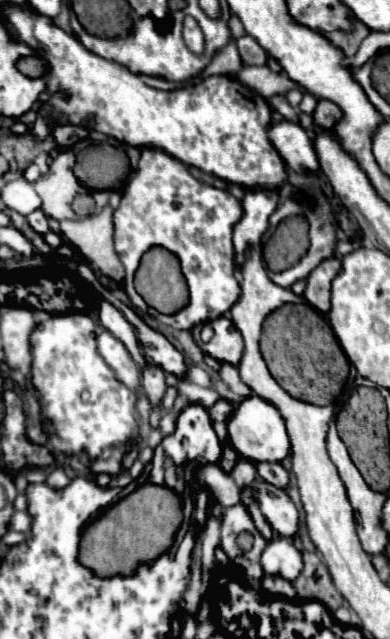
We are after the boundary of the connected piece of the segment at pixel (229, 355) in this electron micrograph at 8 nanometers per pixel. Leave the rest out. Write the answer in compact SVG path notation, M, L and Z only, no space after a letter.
M219 318L219 320L213 320L211 322L213 326L213 338L203 344L201 338L199 338L199 332L203 328L203 324L195 326L193 328L193 338L195 342L203 348L203 352L207 352L211 358L219 360L219 362L227 362L227 364L233 364L237 366L241 356L243 356L243 338L241 338L241 332L235 328L235 324L227 318Z

